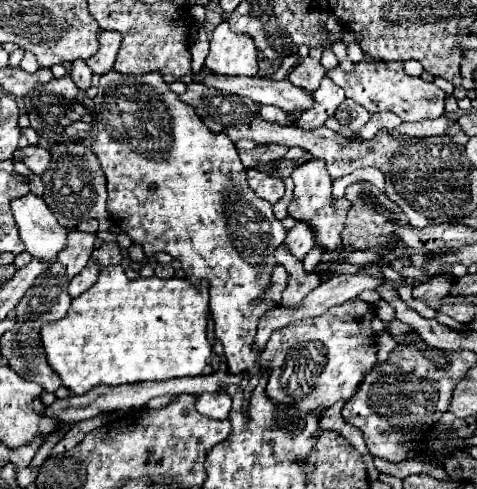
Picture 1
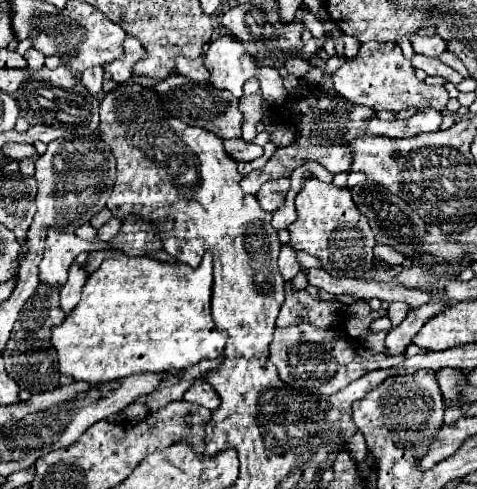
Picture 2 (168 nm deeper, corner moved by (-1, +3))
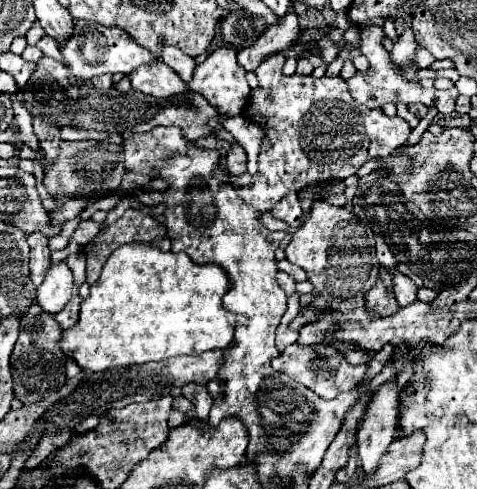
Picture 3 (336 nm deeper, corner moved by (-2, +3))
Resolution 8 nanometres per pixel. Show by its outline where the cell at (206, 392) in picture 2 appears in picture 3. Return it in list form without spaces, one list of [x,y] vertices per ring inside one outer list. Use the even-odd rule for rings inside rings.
[[[190,383],[190,385],[186,385],[182,389],[182,395],[194,403],[194,407],[196,407],[194,415],[200,421],[206,421],[208,419],[208,413],[210,413],[210,405],[214,403],[214,399],[210,397],[206,385],[194,385],[194,383]]]

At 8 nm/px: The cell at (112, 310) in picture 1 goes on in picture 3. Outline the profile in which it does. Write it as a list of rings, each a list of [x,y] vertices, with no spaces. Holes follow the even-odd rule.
[[[122,245],[108,257],[98,281],[90,285],[90,295],[80,305],[78,325],[62,331],[60,349],[90,373],[224,349],[234,339],[236,325],[236,317],[222,309],[222,295],[228,287],[226,271],[214,263],[198,265],[186,253],[162,253],[150,245]]]

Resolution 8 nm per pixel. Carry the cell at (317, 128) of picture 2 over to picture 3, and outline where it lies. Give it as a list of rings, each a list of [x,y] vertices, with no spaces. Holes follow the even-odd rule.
[[[276,53],[262,61],[256,69],[256,77],[260,85],[250,93],[250,103],[244,111],[244,117],[258,123],[266,129],[266,137],[260,147],[258,155],[258,173],[250,175],[244,173],[240,177],[230,175],[230,183],[238,191],[238,195],[258,211],[270,211],[288,191],[300,191],[306,185],[326,181],[326,179],[340,179],[354,175],[366,161],[372,157],[390,155],[396,147],[402,147],[412,133],[408,121],[400,117],[386,117],[382,109],[352,109],[352,103],[346,103],[346,83],[342,77],[320,77],[314,79],[312,75],[284,75],[284,55]]]

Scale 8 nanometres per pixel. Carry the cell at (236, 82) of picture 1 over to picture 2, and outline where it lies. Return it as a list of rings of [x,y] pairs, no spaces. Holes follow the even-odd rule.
[[[177,57],[173,75],[183,75],[183,77],[193,79],[193,81],[207,81],[209,79],[209,71],[203,65],[203,57],[197,57],[197,59]]]

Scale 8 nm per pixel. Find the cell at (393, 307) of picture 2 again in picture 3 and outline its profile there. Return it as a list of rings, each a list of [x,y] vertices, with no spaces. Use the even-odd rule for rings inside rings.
[[[394,269],[392,279],[394,279],[394,295],[396,295],[396,301],[398,301],[398,307],[410,305],[416,299],[418,285],[410,277],[402,275],[398,269]]]

